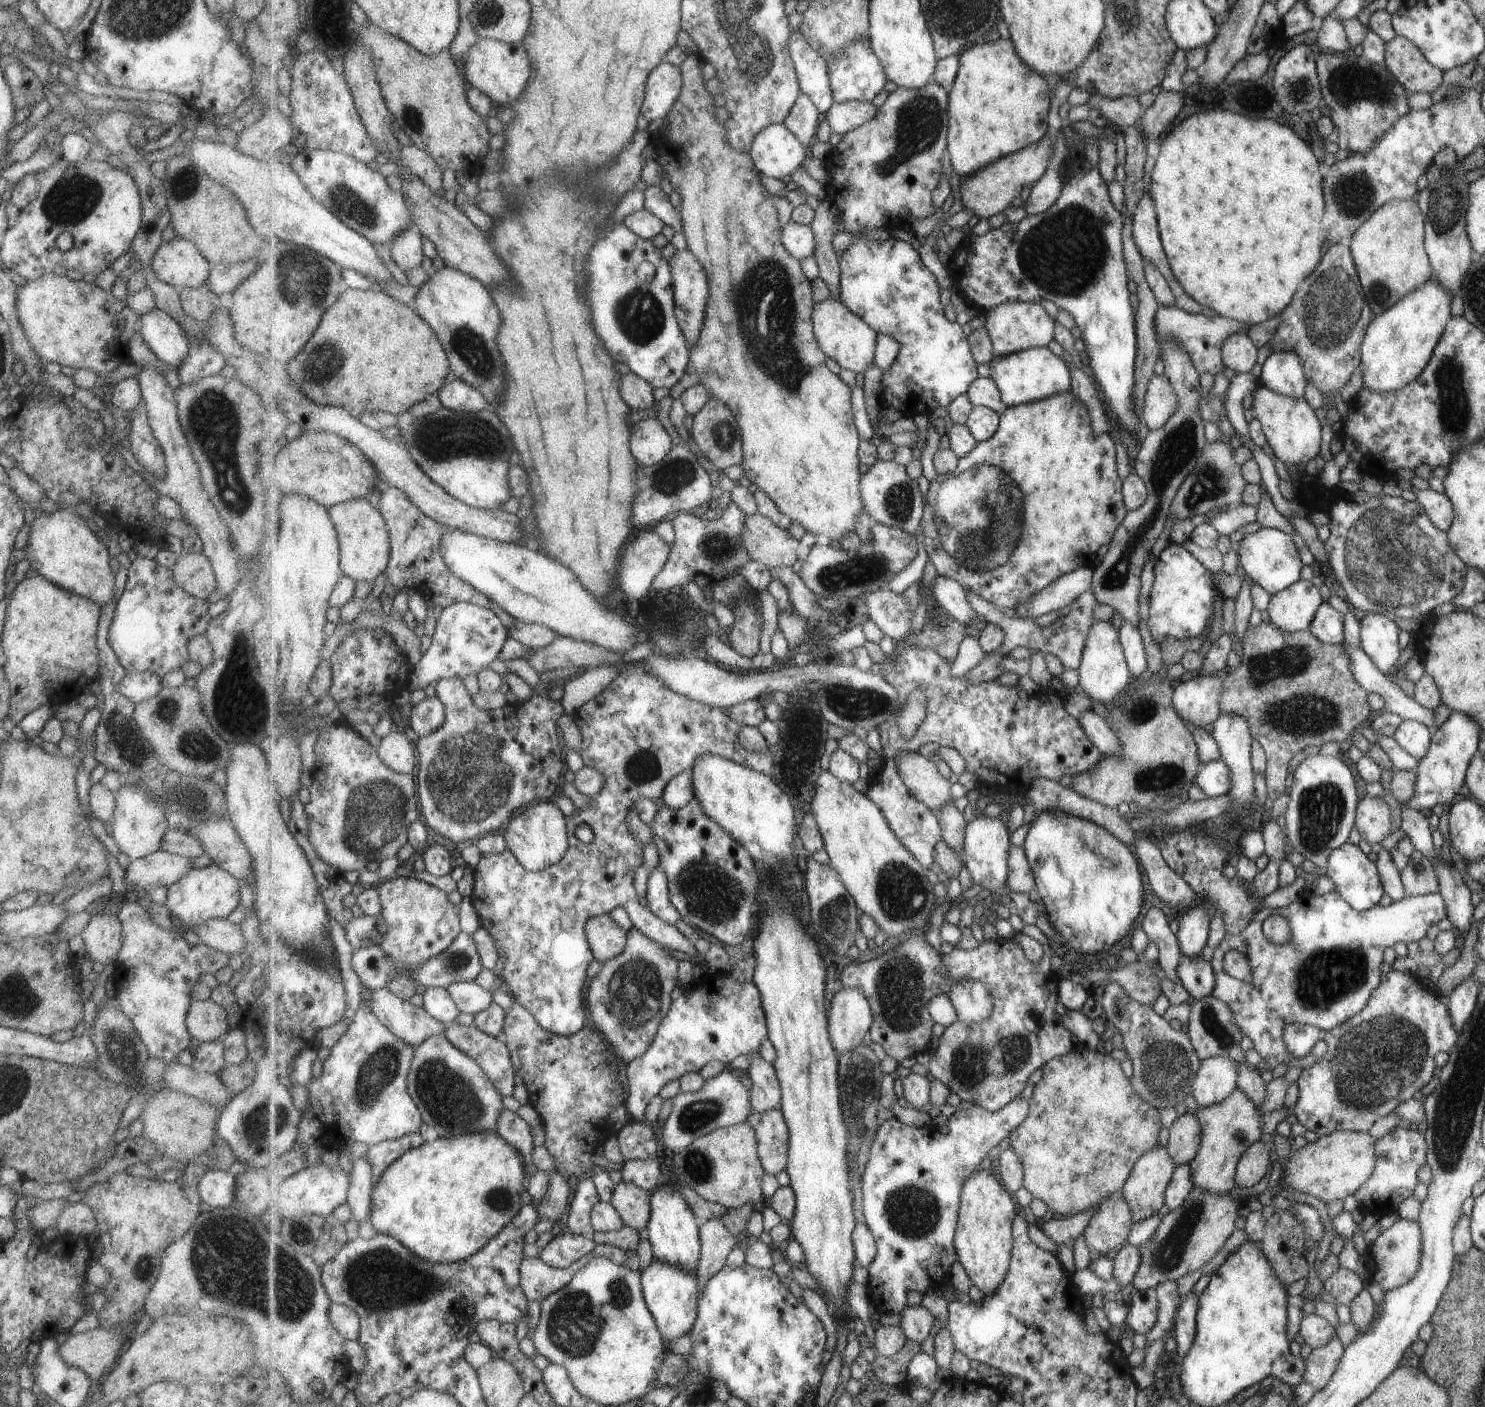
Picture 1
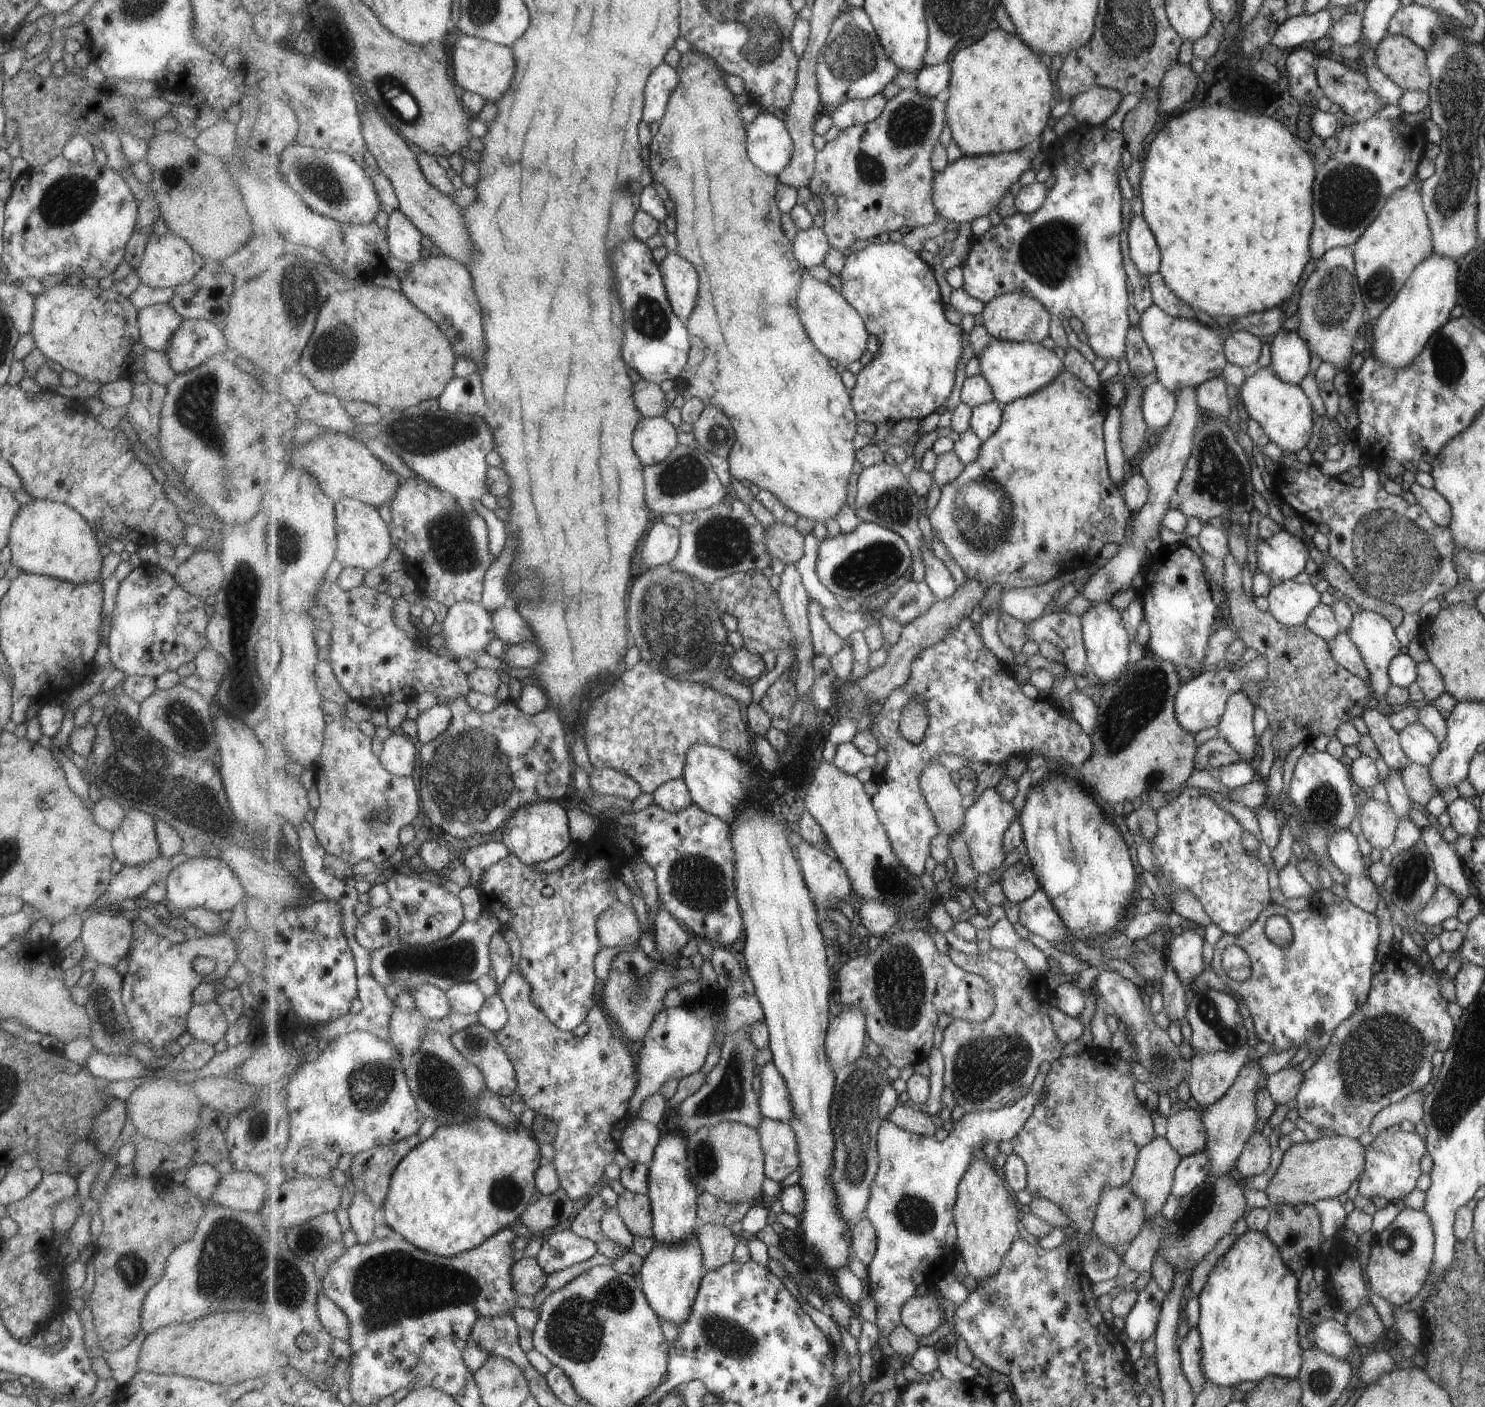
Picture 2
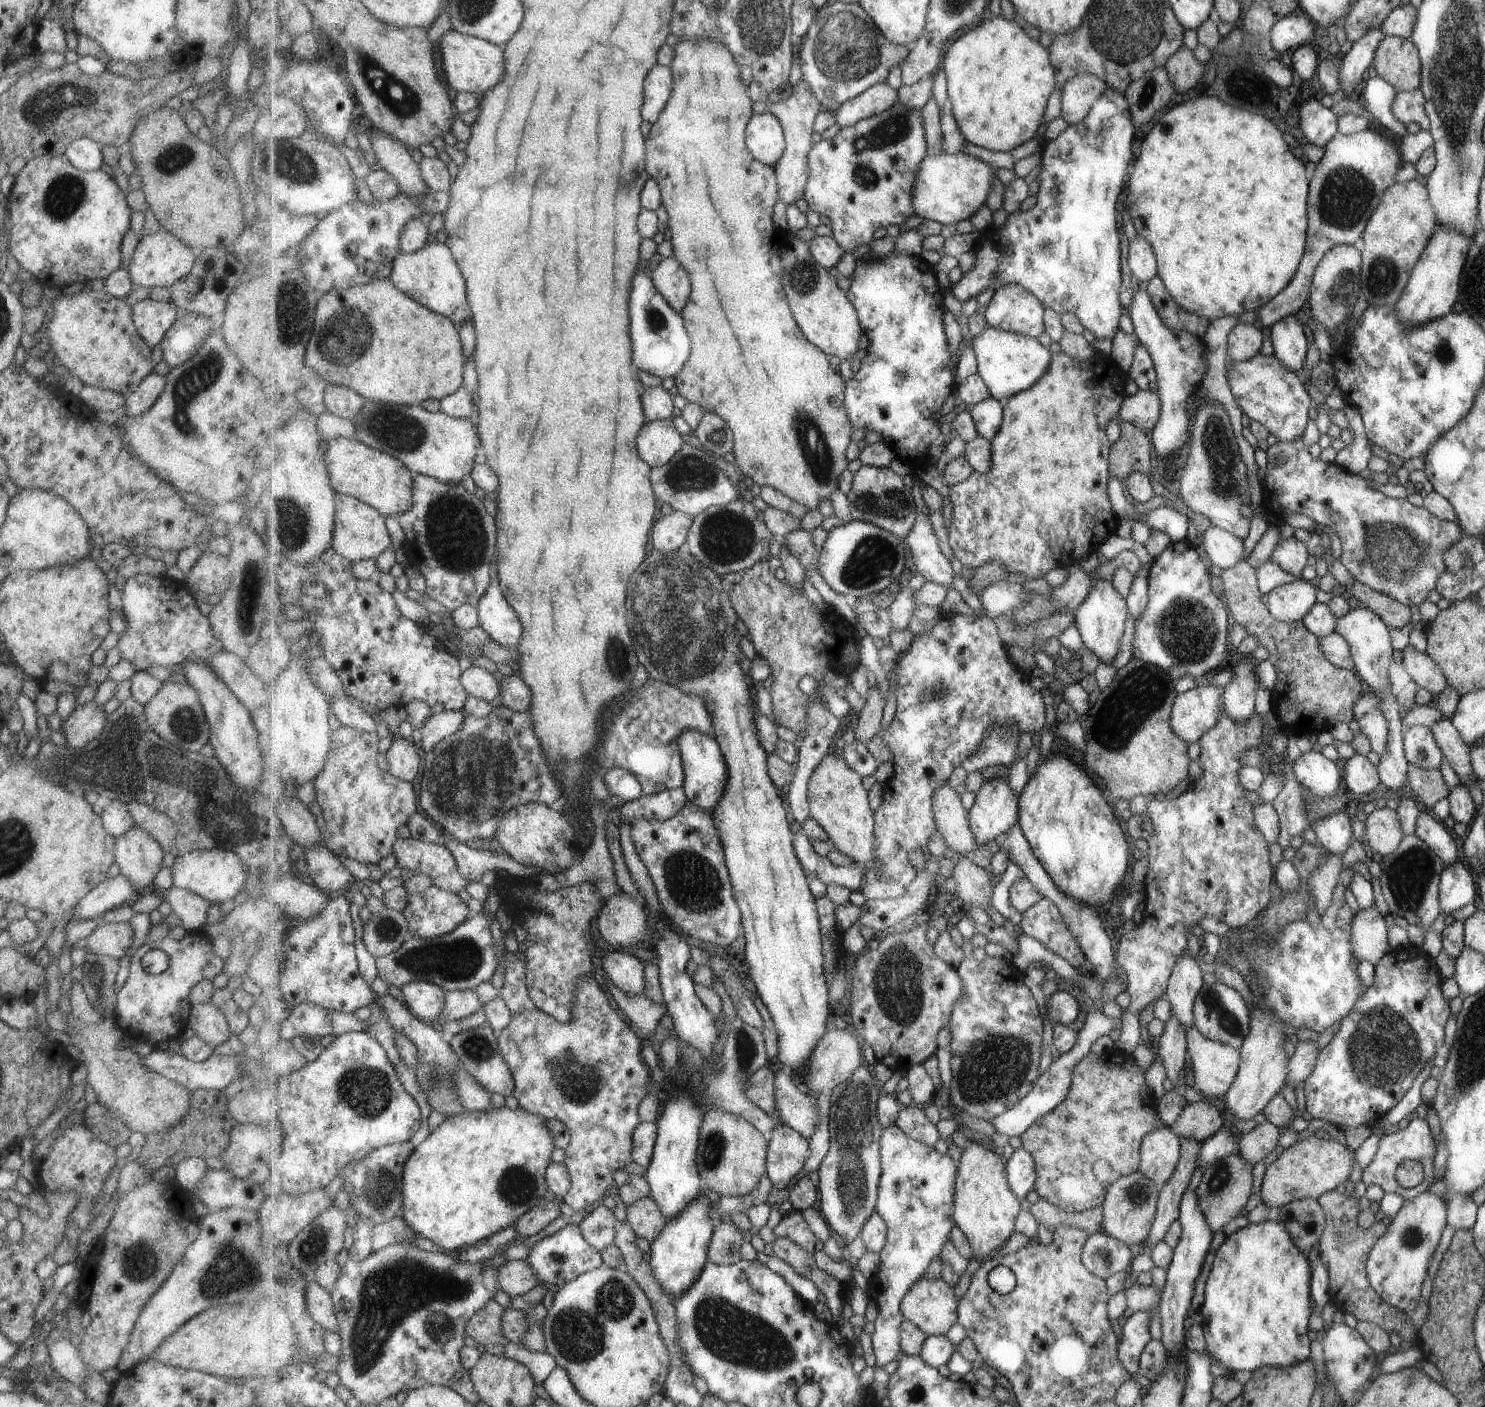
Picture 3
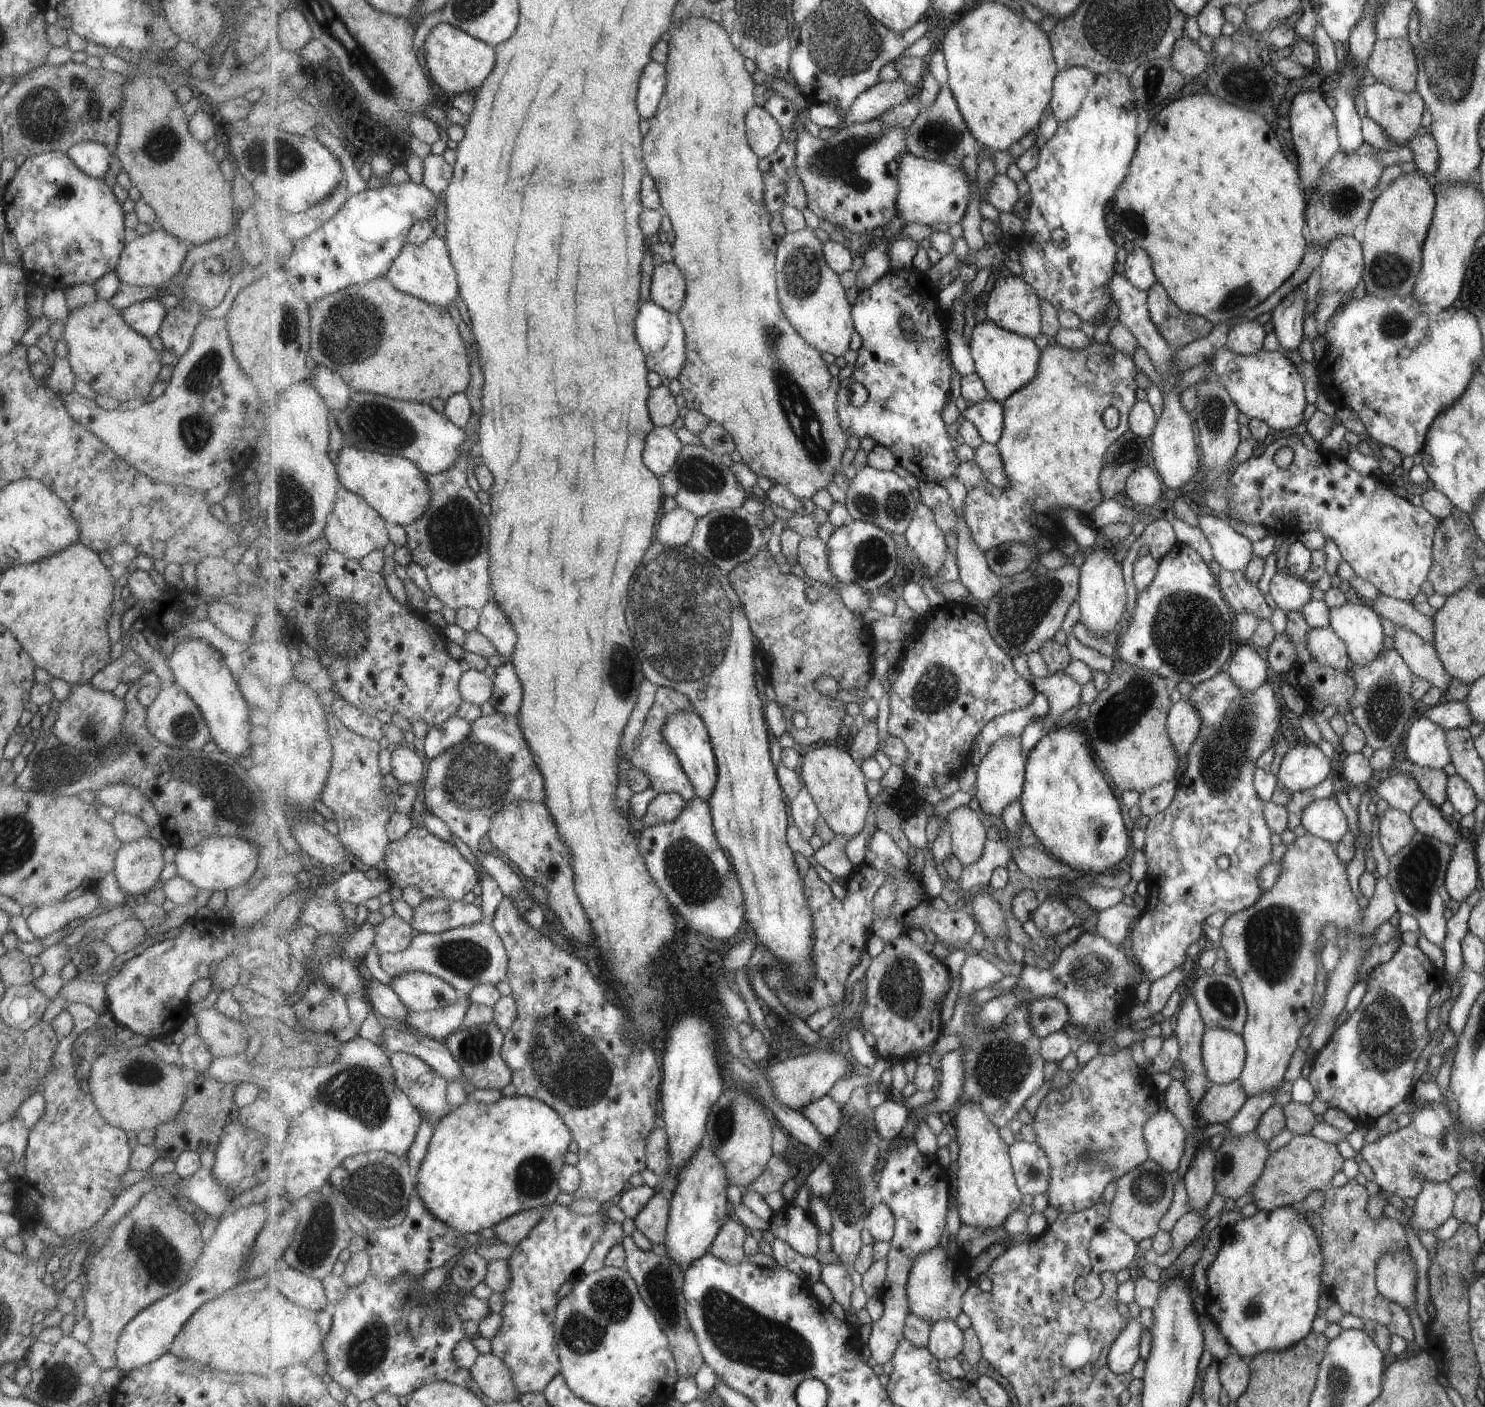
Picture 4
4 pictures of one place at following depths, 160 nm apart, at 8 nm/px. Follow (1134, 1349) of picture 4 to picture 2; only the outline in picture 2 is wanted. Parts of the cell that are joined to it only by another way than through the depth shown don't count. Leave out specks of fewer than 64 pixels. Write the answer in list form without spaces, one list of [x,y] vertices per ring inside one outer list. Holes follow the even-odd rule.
[[[1151,1276],[1146,1288],[1138,1291],[1131,1310],[1124,1318],[1123,1331],[1129,1340],[1143,1342],[1155,1332],[1163,1300],[1165,1294]]]

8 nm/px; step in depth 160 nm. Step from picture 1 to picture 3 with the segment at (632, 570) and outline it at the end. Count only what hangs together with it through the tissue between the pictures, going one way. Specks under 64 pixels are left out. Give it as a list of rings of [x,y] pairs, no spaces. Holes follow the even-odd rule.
[[[673,510],[669,515],[658,516],[651,544],[664,553],[678,551],[688,542],[688,534],[693,523],[694,517],[681,511]]]

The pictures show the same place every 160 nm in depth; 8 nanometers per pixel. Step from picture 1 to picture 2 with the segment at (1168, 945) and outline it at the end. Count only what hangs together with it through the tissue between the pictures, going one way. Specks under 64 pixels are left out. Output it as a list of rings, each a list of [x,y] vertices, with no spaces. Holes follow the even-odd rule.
[[[1165,960],[1166,972],[1162,977],[1161,990],[1159,992],[1162,996],[1163,1009],[1167,1013],[1170,1020],[1179,1020],[1181,1017],[1185,1017],[1186,1014],[1186,999],[1185,992],[1186,986],[1177,978],[1174,969],[1168,966],[1167,960]]]

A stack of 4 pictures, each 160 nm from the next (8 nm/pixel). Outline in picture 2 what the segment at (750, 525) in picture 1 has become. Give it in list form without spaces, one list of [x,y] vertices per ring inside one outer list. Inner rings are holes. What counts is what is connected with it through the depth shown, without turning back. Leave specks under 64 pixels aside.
[[[777,522],[770,527],[766,527],[766,529],[766,545],[771,557],[778,558],[785,565],[797,564],[803,558],[803,554],[805,554],[805,536],[797,528]]]

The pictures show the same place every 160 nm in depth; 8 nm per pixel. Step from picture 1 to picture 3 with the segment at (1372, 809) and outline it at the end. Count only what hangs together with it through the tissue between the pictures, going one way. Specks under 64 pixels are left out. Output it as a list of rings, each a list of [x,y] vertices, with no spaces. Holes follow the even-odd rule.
[[[1385,806],[1373,809],[1368,815],[1361,817],[1365,828],[1364,838],[1372,852],[1383,856],[1393,853],[1403,838],[1397,810]]]

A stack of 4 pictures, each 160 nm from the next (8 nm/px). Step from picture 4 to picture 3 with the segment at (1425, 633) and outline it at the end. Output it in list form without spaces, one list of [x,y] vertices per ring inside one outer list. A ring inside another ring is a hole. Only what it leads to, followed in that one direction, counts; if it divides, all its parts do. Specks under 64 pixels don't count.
[[[1353,580],[1351,585],[1348,584],[1344,587],[1346,590],[1345,595],[1354,596],[1359,602],[1361,602],[1361,604],[1365,605],[1365,608],[1372,610],[1385,623],[1385,626],[1387,626],[1388,629],[1400,629],[1410,623],[1409,607],[1393,600],[1390,596],[1381,594],[1380,592],[1369,588],[1366,584],[1355,580]]]

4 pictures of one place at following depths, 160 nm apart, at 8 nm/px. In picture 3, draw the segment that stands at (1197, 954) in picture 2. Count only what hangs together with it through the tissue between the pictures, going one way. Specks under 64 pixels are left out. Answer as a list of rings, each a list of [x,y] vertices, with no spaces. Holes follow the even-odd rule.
[[[1183,953],[1176,961],[1175,969],[1166,984],[1165,999],[1170,1004],[1170,1012],[1182,1023],[1185,1030],[1194,1024],[1192,1006],[1201,985],[1201,970],[1191,958]]]

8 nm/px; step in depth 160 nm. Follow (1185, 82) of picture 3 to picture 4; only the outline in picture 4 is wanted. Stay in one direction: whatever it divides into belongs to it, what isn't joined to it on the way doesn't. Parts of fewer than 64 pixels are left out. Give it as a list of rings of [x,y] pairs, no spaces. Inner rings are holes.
[[[1184,36],[1178,38],[1169,57],[1173,68],[1186,80],[1197,76],[1207,66],[1208,55],[1199,48],[1196,41]]]

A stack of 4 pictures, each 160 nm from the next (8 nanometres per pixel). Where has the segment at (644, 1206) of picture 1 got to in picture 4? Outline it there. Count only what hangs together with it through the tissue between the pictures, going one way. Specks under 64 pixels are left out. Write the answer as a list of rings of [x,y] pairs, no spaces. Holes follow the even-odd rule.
[[[661,1192],[655,1193],[634,1220],[635,1228],[640,1230],[651,1243],[665,1245],[668,1239],[670,1212],[670,1200],[667,1200]]]

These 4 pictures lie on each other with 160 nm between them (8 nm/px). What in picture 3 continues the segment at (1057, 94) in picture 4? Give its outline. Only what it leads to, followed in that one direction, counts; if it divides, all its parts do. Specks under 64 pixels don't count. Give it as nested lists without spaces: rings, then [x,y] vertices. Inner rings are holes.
[[[1087,73],[1071,77],[1062,88],[1062,113],[1070,125],[1086,116],[1094,100],[1106,89],[1106,84],[1096,76]]]

